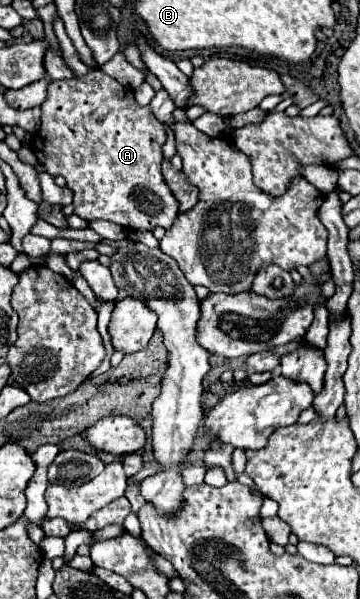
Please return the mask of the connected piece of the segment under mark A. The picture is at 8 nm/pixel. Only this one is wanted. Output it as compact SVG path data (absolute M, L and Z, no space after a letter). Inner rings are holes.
M90 70L86 76L54 80L48 86L48 100L42 104L42 126L32 148L48 174L66 178L68 188L74 192L74 208L80 218L90 222L110 220L126 230L152 230L156 226L168 230L180 212L160 172L164 142L166 130L162 122L156 120L150 106L138 106L130 88L118 84L100 70Z

